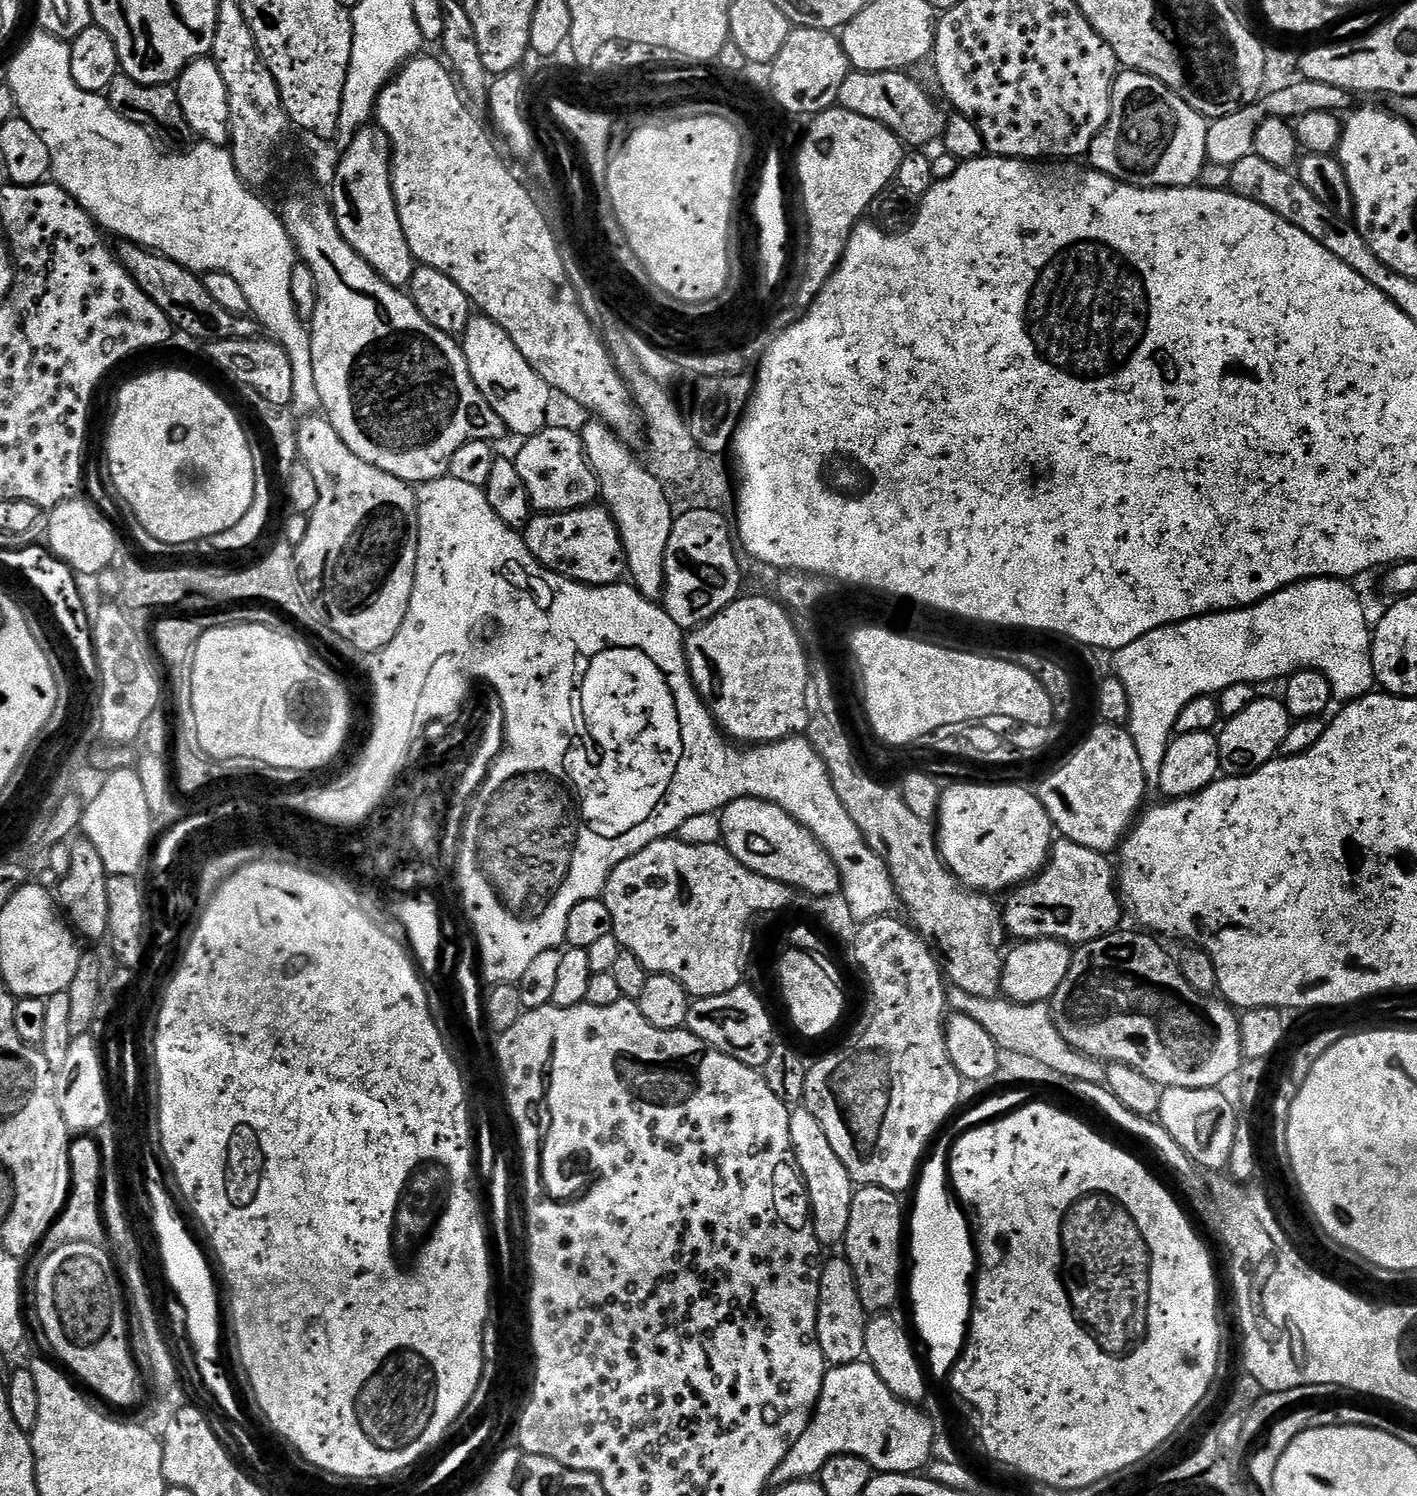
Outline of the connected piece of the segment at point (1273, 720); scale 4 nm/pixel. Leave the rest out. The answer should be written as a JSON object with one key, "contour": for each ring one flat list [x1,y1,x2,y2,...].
{"contour":[[1257,698,1250,702,1250,706,1246,706,1246,710,1242,710,1242,714,1227,717,1226,723,1218,732,1221,773,1224,776,1249,776,1254,770,1277,759,1282,742,1293,722,1283,699,1280,698,1276,700]]}

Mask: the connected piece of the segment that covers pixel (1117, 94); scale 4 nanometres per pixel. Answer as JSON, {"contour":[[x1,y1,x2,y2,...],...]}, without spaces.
{"contour":[[1124,70,1119,73,1112,87,1112,105,1110,106,1110,118,1106,122,1106,126,1098,134,1098,138,1094,138,1094,142,1090,146,1090,150,1086,153,1087,159,1092,159,1091,167,1098,172,1105,172,1107,176,1113,176,1114,179,1122,181,1124,184,1133,184,1135,188,1186,188,1195,185,1200,178,1200,171,1208,155,1206,154,1206,130,1209,121,1202,114,1198,114,1198,110,1194,110,1178,95,1174,90,1167,88,1161,80,1148,76,1144,72,1133,72]]}

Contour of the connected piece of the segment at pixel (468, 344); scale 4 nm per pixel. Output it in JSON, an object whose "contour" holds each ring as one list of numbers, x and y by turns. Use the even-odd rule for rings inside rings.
{"contour":[[473,315,462,334,464,357,470,366,470,378,482,390,485,405,519,438,538,434,549,423,548,407,552,404,553,389,540,377,538,370,522,358,522,350,514,346,510,334,489,316]]}

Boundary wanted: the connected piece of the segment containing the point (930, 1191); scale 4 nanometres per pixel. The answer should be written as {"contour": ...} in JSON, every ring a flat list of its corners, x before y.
{"contour":[[934,1152,923,1161,919,1169,918,1183,914,1188,916,1205,912,1212,910,1208,912,1316,916,1319,916,1328,920,1331,925,1346,928,1347,926,1364,931,1375,933,1372,938,1379,947,1381,968,1338,968,1325,974,1307,973,1284,978,1272,978,1257,969,1217,950,1191,945,1153]]}

